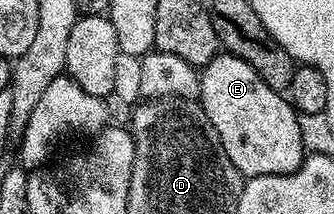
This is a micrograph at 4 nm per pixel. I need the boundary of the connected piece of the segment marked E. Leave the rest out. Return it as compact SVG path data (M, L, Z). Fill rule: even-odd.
M220 52L208 65L202 66L197 100L205 115L209 115L209 123L213 123L225 155L233 159L233 167L244 178L285 175L303 166L305 150L298 126L299 114L286 96L269 87L249 63L229 52Z

